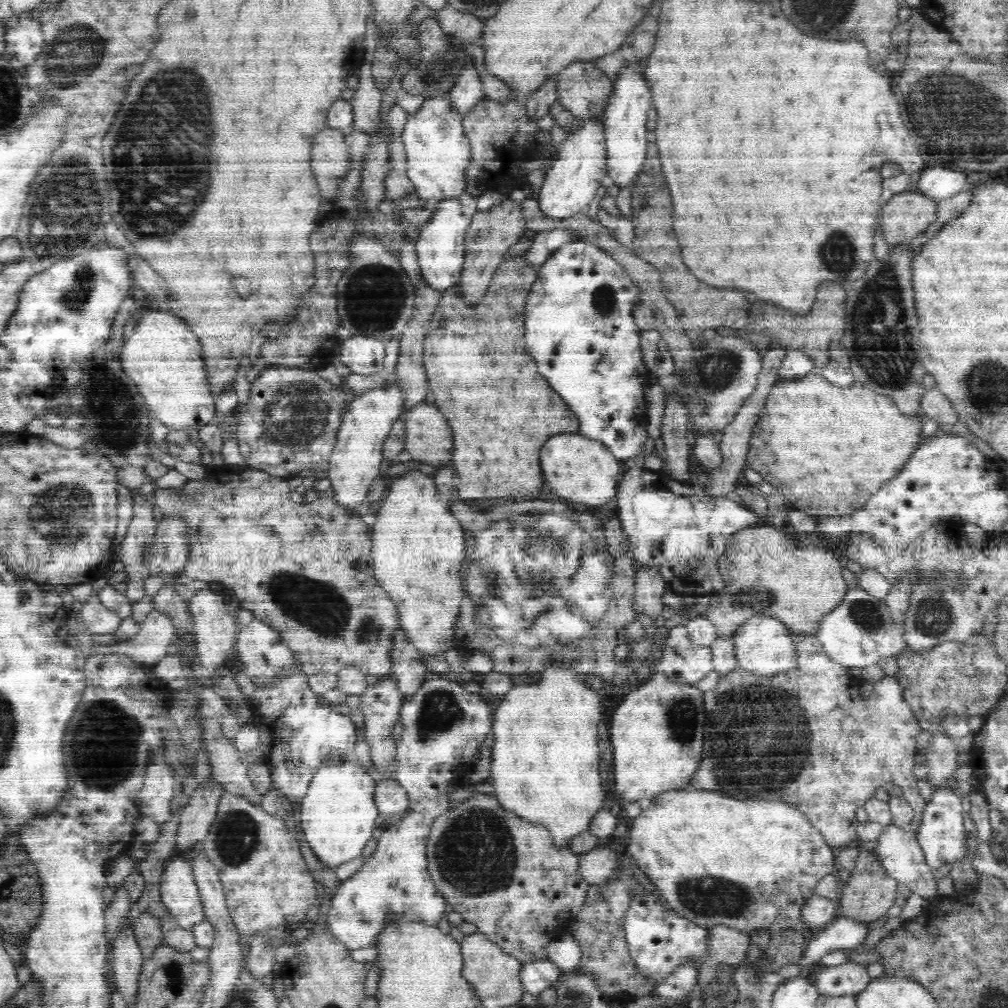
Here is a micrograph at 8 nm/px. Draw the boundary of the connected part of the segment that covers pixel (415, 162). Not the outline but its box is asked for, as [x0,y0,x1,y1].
[401,88,472,210]

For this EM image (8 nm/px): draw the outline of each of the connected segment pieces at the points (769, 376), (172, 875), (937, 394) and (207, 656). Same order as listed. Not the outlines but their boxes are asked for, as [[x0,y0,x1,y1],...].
[[708,346,784,496],[161,857,204,929],[919,386,959,425],[187,586,239,684]]

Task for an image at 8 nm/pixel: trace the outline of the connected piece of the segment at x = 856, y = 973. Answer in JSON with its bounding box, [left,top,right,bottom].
[813,961,872,994]

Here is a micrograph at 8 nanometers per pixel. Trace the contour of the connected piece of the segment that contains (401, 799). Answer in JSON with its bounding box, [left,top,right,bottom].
[375,779,410,819]

